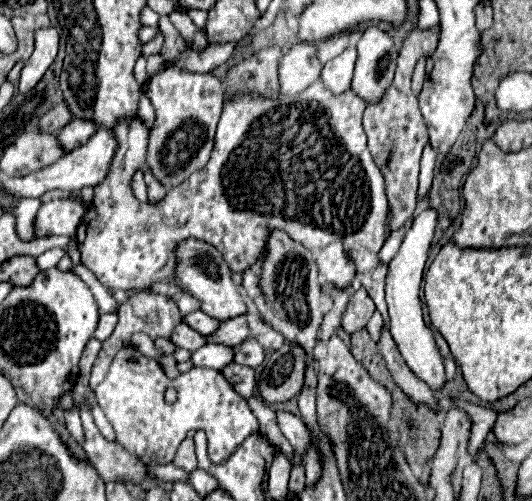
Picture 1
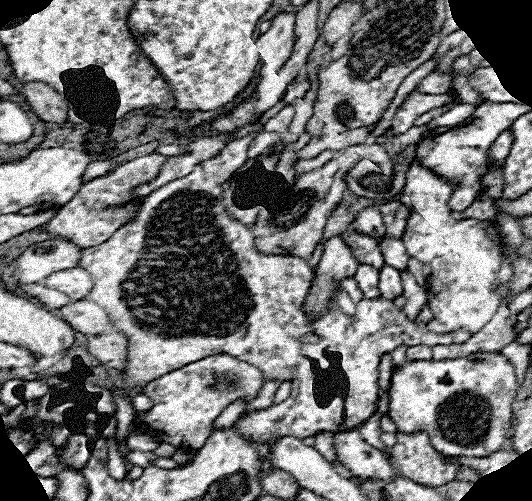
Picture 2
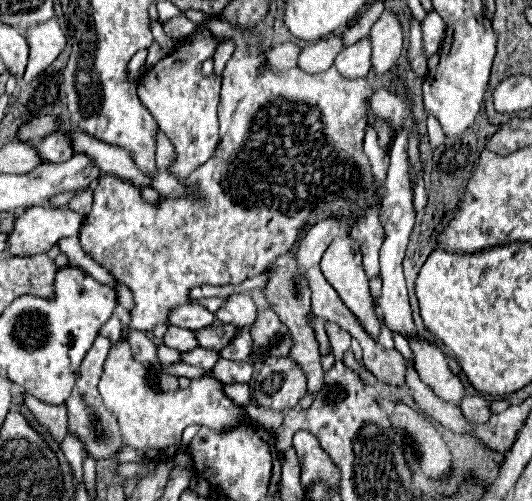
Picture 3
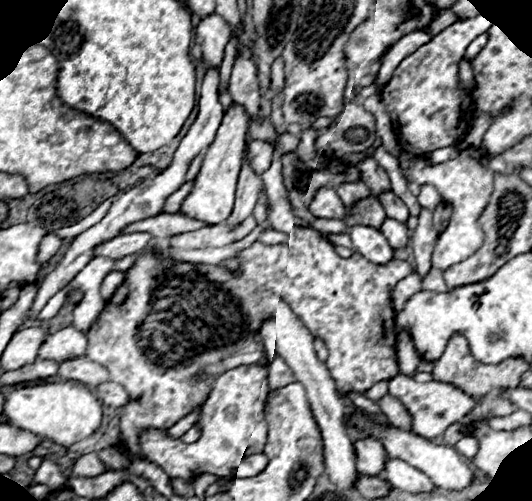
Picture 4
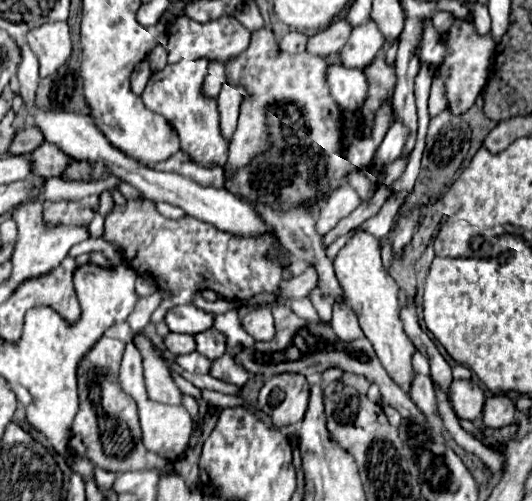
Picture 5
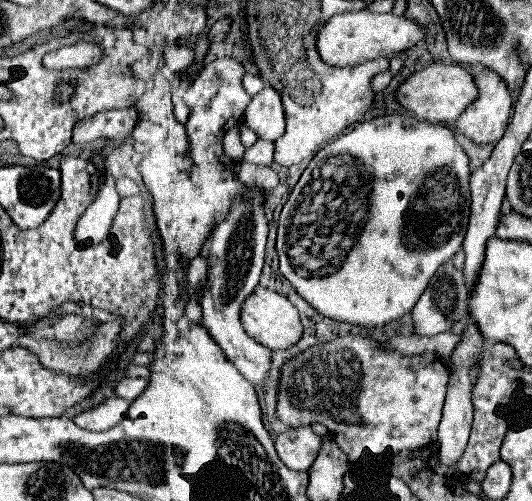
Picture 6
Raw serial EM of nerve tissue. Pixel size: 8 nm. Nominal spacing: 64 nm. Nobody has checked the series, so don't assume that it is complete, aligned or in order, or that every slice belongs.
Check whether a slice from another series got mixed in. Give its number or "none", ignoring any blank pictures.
6

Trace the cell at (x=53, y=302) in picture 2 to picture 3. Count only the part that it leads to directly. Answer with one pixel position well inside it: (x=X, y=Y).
(x=361, y=30)

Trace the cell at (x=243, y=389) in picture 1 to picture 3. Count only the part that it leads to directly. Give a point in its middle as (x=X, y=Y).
(x=231, y=373)

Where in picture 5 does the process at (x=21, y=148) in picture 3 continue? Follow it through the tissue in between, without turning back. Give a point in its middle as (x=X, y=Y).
(x=9, y=168)

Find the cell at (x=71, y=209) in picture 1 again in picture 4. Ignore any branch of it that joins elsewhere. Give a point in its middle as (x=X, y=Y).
(x=433, y=406)

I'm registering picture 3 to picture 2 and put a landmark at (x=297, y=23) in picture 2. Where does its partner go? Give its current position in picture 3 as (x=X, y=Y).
(x=437, y=396)

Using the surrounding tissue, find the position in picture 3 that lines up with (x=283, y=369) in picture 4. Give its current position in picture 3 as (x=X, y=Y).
(x=171, y=163)

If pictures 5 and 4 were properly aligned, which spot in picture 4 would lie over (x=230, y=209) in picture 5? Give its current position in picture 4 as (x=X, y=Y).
(x=266, y=325)

